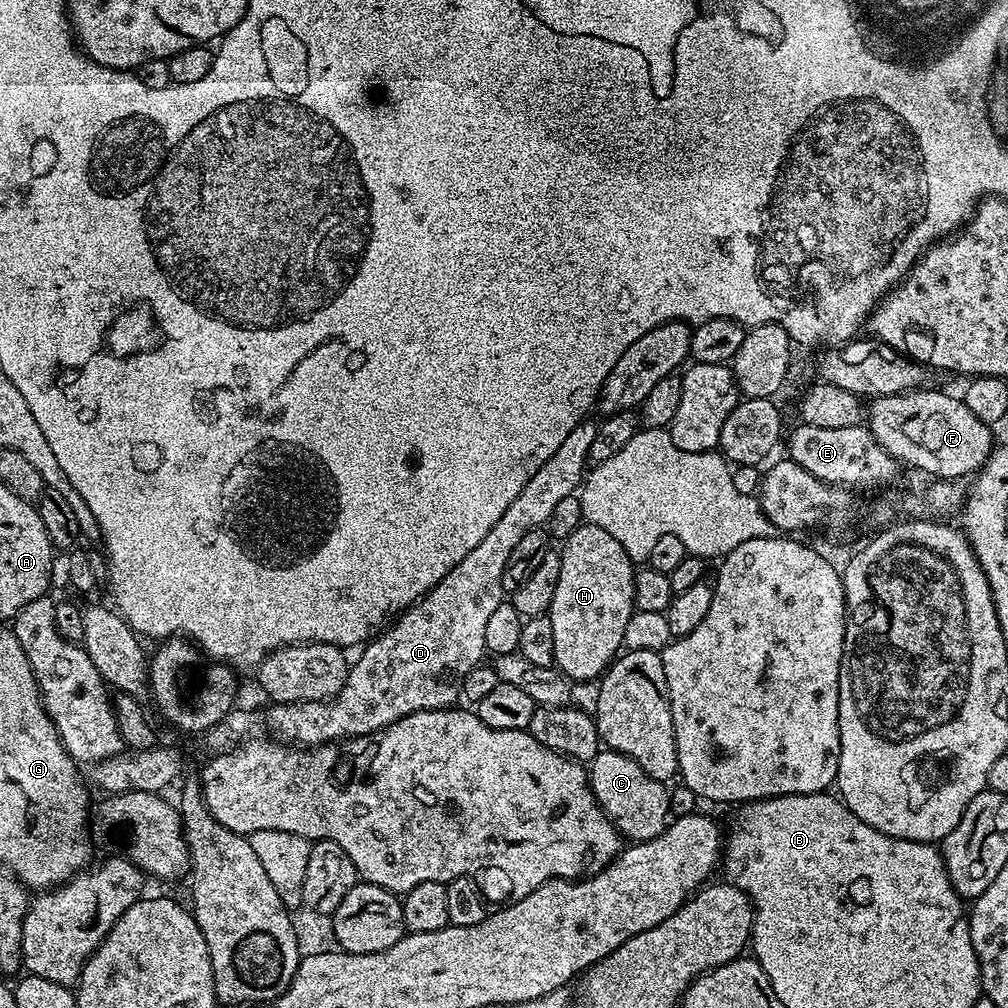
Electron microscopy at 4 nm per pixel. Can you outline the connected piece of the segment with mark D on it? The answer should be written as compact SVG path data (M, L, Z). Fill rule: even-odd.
M585 422L574 426L574 430L566 434L562 446L558 446L558 450L554 450L554 454L550 454L550 458L546 458L546 462L542 462L542 466L528 479L522 494L518 494L518 498L514 498L514 502L506 506L506 514L502 514L502 518L494 522L490 534L486 534L486 538L482 538L482 542L478 542L478 546L474 546L474 550L470 550L470 554L466 554L462 562L455 564L426 595L411 605L393 628L385 627L379 635L363 645L364 653L357 660L351 661L348 677L340 693L331 700L268 706L264 712L267 735L289 746L310 749L317 744L330 744L353 736L371 736L415 712L453 707L461 699L460 687L466 674L470 674L470 670L485 659L486 625L490 623L490 614L494 614L494 610L498 610L498 606L506 600L502 574L506 570L506 558L510 558L510 550L518 546L519 540L531 528L547 525L550 513L556 509L558 502L562 502L562 498L577 495L586 479L590 446L594 446L597 434L595 423Z

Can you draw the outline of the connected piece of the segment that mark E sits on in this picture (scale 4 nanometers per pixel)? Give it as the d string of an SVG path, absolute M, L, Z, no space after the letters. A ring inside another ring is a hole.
M803 422L797 425L792 433L787 433L786 456L798 466L802 466L802 470L814 474L814 478L833 486L843 486L848 490L857 490L856 488L862 487L863 484L888 484L895 478L898 461L886 454L882 446L878 446L874 434L863 423L849 428L810 426Z

